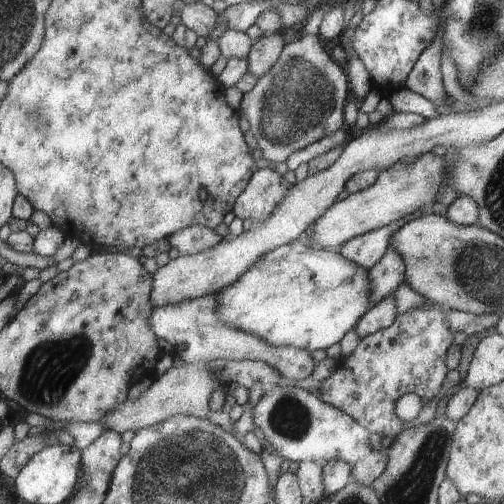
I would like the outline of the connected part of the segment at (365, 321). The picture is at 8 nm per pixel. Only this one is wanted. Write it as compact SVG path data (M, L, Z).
M392 295L381 299L379 303L374 304L374 308L370 308L355 327L358 337L366 338L374 332L381 329L389 328L390 324L397 318L396 300Z

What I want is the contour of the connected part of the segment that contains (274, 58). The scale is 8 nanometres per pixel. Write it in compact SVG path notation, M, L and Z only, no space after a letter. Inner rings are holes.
M280 34L260 37L248 54L249 72L258 79L262 78L276 64L284 46Z

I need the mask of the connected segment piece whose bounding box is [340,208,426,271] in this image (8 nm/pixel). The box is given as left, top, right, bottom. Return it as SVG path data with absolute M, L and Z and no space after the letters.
M420 208L420 210L412 212L412 214L408 214L406 218L402 218L400 222L394 222L379 230L356 236L342 245L340 254L347 260L350 260L350 262L354 262L357 266L368 268L368 271L370 271L370 268L372 268L374 264L378 264L378 262L382 260L382 256L386 254L392 234L394 234L396 230L400 230L406 222L410 222L410 220L414 220L414 218L420 218L425 212L426 210Z

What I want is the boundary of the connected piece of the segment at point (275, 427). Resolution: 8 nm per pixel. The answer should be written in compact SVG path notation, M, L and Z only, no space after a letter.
M286 379L265 391L253 410L254 426L264 432L268 445L284 459L301 463L326 463L328 460L344 460L353 468L362 458L373 452L370 432L352 416L322 402L309 390L293 386Z

